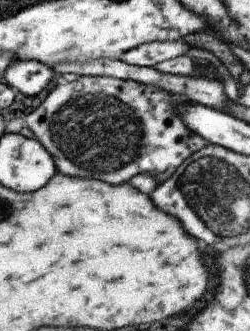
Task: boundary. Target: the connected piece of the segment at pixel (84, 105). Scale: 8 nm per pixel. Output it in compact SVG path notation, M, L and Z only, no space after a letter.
M81 76L72 82L60 80L60 83L50 91L46 99L31 113L25 117L25 125L33 131L35 137L43 144L43 147L53 156L56 168L59 173L71 177L85 177L85 179L101 179L107 181L111 185L119 185L129 181L131 177L135 177L138 173L146 173L155 176L156 183L163 183L175 173L175 170L183 163L190 155L199 151L207 144L211 144L198 133L192 132L190 127L182 120L180 113L176 110L176 106L181 101L181 95L167 91L166 89L139 83L137 80L124 80L111 76Z

